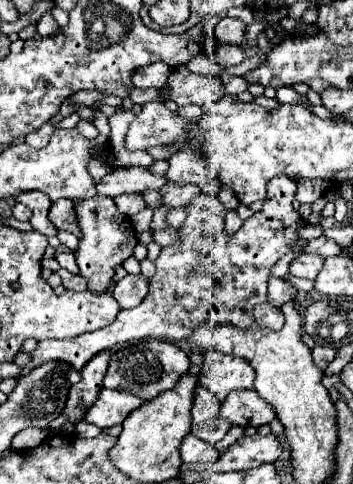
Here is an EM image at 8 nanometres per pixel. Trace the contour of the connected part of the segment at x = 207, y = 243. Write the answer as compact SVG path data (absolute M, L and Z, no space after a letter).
M280 175L280 177L272 179L272 181L268 183L268 195L266 195L266 199L264 199L264 207L262 207L262 211L258 211L258 213L254 213L250 219L246 219L246 221L244 221L244 225L240 227L240 231L238 231L236 235L232 235L232 237L224 233L224 211L226 211L226 209L222 207L222 203L220 203L217 197L210 197L208 195L201 194L198 195L196 199L192 199L192 201L188 203L188 217L186 217L186 221L182 223L182 227L178 229L178 241L176 241L174 245L162 247L162 249L160 249L158 259L154 261L154 265L156 265L156 273L154 273L154 277L150 279L150 285L148 285L148 295L144 297L144 301L142 301L138 307L132 307L132 309L120 311L120 313L118 313L118 317L116 317L110 325L106 325L106 327L102 327L102 329L96 329L96 331L92 331L92 333L82 333L82 335L78 335L78 337L72 337L72 339L48 339L48 341L40 341L40 343L38 343L38 347L32 351L32 359L30 359L30 363L22 367L22 373L20 373L18 377L28 375L32 369L36 369L38 365L48 363L48 361L64 361L64 363L72 365L76 371L80 371L80 369L82 369L82 367L84 367L84 365L86 365L86 363L88 363L94 355L98 355L100 351L114 349L118 343L126 343L126 341L136 341L136 339L168 339L168 341L184 341L184 339L188 339L188 337L192 335L192 327L196 327L196 325L200 325L200 323L210 323L210 325L230 323L230 325L234 325L234 327L242 329L250 328L255 321L253 315L254 305L258 305L258 303L266 303L266 283L268 283L268 277L270 277L270 269L272 269L272 267L274 267L274 263L276 263L280 257L284 257L288 251L296 251L300 245L304 245L304 243L306 243L306 241L300 241L300 239L296 237L296 231L298 231L300 227L304 227L302 217L294 211L292 206L296 189L296 183L292 183L292 179L288 179L286 175Z

